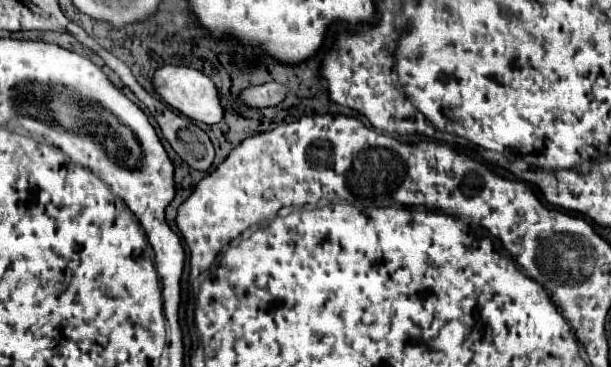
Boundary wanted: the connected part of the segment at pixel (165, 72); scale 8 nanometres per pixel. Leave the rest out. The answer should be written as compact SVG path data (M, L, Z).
M164 65L158 67L152 75L152 83L156 93L162 97L162 101L166 101L170 107L178 109L180 113L184 113L186 117L200 121L200 123L208 123L214 125L222 119L222 105L218 99L218 91L214 87L214 83L200 71L192 69L192 67L176 67L176 65Z

